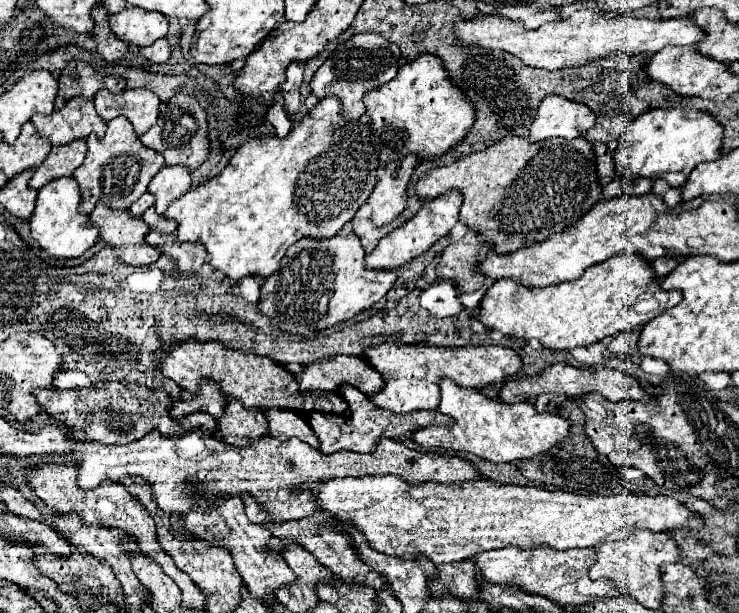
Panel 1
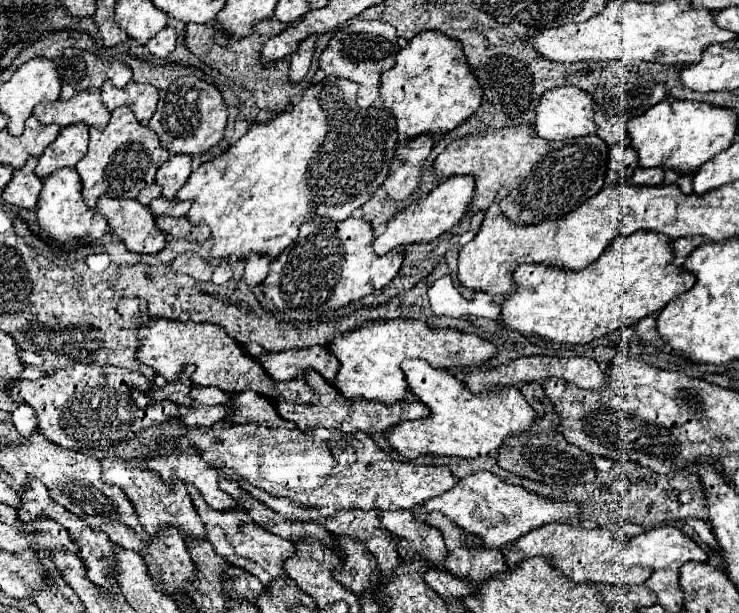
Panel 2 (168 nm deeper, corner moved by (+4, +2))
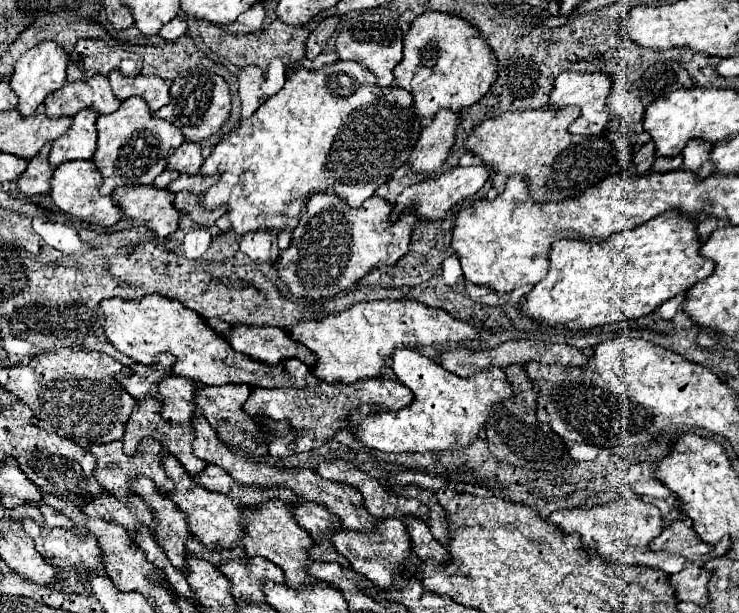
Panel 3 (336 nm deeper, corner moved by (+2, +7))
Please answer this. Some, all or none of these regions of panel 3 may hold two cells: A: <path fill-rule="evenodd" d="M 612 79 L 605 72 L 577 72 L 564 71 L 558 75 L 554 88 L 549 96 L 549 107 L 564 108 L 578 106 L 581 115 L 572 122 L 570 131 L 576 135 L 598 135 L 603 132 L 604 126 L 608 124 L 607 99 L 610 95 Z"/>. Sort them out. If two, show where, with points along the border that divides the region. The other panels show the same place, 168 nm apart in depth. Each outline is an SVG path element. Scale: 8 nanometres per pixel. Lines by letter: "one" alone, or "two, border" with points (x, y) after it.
A: one

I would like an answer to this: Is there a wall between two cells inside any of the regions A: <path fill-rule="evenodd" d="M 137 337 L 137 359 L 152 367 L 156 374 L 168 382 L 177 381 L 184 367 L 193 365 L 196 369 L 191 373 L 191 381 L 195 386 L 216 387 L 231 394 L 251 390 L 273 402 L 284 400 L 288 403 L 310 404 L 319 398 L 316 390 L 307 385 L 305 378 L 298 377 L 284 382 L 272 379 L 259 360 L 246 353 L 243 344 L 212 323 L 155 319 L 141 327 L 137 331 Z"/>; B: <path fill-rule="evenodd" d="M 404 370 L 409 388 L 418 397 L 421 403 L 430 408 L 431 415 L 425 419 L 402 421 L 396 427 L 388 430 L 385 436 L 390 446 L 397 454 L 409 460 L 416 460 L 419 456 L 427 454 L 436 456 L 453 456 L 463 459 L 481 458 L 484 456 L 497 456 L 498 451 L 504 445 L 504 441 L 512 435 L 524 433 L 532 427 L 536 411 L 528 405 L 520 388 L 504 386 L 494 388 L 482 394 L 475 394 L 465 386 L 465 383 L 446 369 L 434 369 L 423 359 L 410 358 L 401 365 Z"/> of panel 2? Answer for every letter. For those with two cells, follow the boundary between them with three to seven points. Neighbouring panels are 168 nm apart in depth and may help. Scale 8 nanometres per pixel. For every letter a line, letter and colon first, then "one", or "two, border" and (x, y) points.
A: one
B: one

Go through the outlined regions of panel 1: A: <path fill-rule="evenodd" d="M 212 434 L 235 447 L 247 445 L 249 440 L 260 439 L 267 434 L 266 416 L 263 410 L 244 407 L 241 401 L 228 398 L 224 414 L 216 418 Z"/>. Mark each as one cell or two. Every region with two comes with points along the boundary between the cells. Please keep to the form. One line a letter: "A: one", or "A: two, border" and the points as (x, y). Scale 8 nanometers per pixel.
A: one

